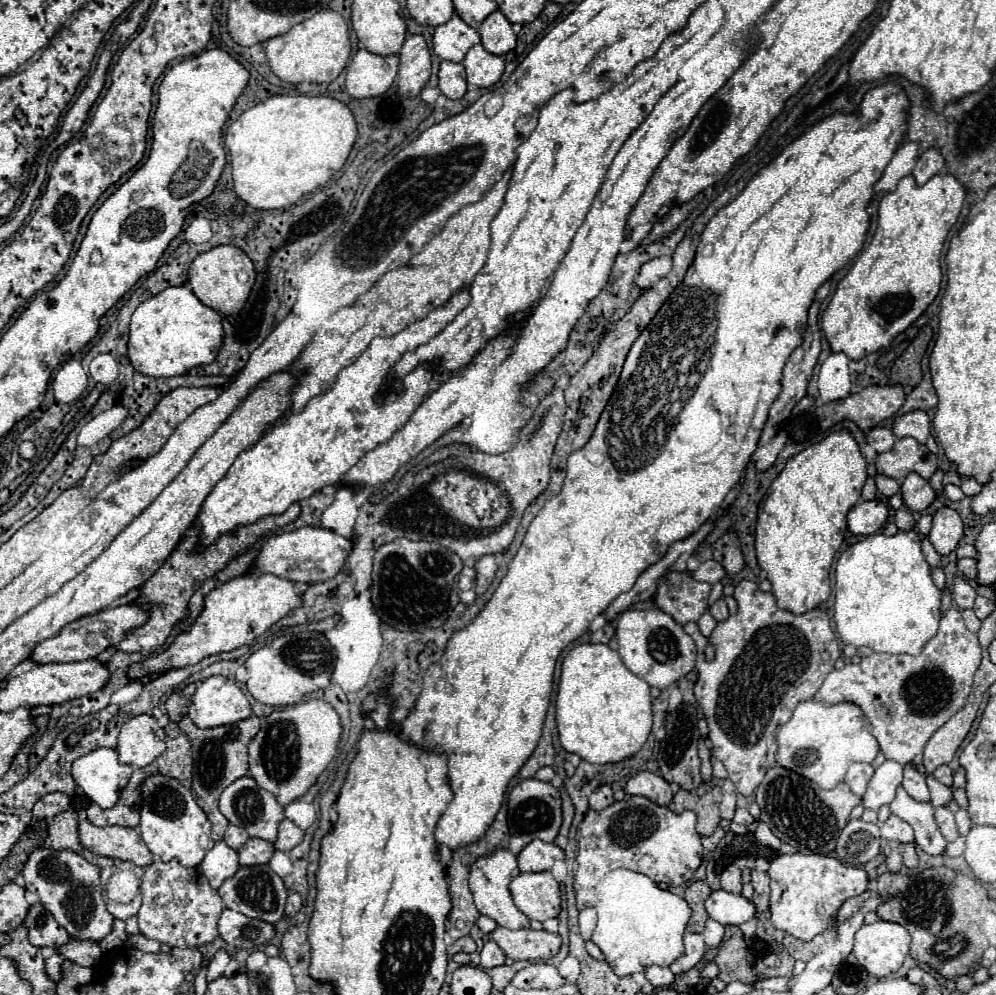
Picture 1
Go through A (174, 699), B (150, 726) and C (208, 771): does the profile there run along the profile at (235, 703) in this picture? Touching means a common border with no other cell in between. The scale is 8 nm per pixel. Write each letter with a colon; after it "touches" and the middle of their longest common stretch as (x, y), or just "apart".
A: touches (188, 706)
B: apart
C: touches (216, 725)

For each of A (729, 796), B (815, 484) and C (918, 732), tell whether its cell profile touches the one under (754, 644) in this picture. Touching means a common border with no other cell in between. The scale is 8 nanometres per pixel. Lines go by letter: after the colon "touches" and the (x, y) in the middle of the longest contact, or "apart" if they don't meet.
A: touches (733, 785)
B: touches (790, 611)
C: touches (823, 681)

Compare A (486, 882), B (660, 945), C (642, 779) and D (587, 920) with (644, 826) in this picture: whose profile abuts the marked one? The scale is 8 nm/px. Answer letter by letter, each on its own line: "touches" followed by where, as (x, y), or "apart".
A: apart
B: touches (627, 869)
C: touches (648, 799)
D: touches (586, 907)

